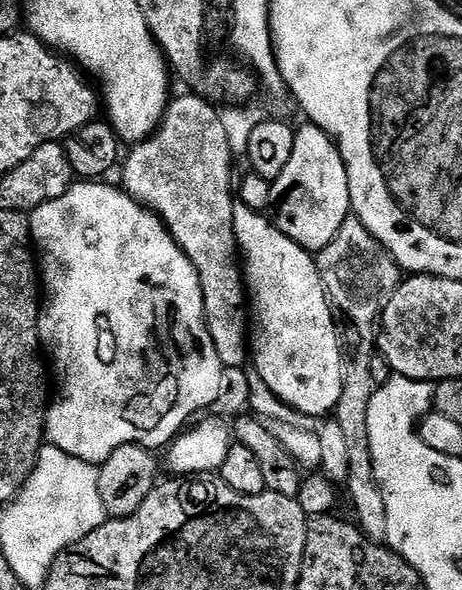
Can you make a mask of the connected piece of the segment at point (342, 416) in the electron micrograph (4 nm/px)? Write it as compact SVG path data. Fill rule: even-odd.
M353 214L347 217L345 222L341 222L341 230L315 256L315 265L321 274L323 289L327 295L327 301L331 303L331 313L335 319L335 327L338 328L341 337L341 347L343 350L343 389L341 398L337 402L333 413L333 420L340 424L342 434L346 439L346 448L349 450L349 470L345 489L351 495L351 504L355 507L354 519L359 528L376 542L383 542L387 539L387 519L385 518L385 498L379 489L379 483L375 481L375 471L373 470L373 458L369 450L369 402L373 398L377 385L375 384L370 370L370 363L377 355L377 329L381 323L383 308L389 302L389 298L399 289L401 283L401 269L396 260L383 249L383 244Z

